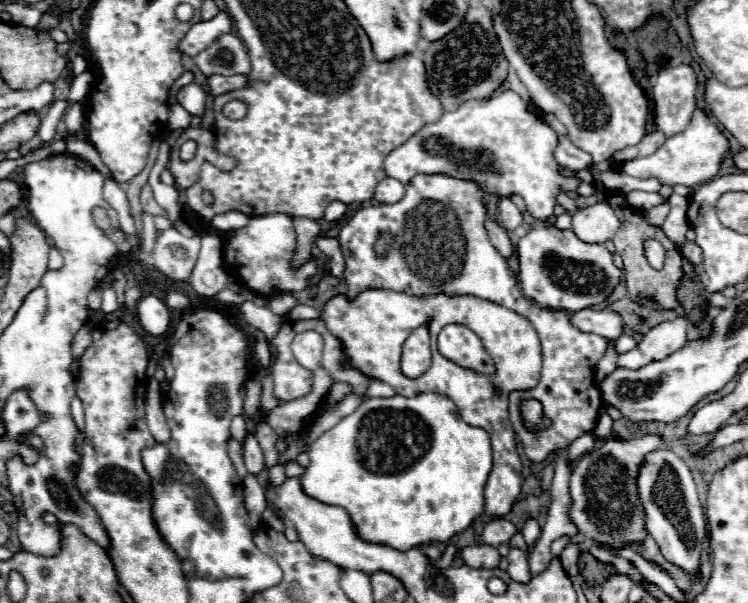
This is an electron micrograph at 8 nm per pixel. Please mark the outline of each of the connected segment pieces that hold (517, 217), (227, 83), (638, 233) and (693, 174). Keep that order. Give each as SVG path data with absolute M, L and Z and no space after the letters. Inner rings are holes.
M508 198L500 200L498 210L500 210L500 224L506 230L516 230L522 224L522 212Z
M210 76L208 78L208 84L210 84L210 90L214 96L220 96L220 94L226 94L230 90L236 90L236 88L242 88L246 84L246 76Z
M612 190L608 192L608 204L614 208L618 220L620 220L620 228L614 236L614 246L616 246L616 252L622 256L624 264L626 264L626 290L630 294L630 298L638 304L638 306L646 306L648 302L654 302L660 310L682 310L678 298L676 298L676 292L678 292L678 286L682 282L682 276L684 276L684 270L682 270L682 252L680 248L664 234L662 228L658 226L650 226L644 218L644 212L632 208L626 204L626 198L618 192L618 190ZM646 240L658 240L664 250L666 250L666 262L664 262L664 268L662 270L654 270L648 260L646 260L646 254L644 254L644 242Z
M696 108L690 124L680 134L670 136L660 150L652 156L630 160L622 166L622 172L636 176L636 178L658 178L662 184L684 184L684 186L698 186L712 180L718 172L726 156L730 154L730 142L722 134L722 130L712 122L710 114L704 108Z

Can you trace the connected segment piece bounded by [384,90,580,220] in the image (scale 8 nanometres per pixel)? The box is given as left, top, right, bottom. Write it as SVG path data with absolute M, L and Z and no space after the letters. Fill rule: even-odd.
M504 90L486 100L466 100L458 110L444 112L438 122L426 124L408 142L392 150L384 160L384 170L402 184L408 184L418 172L462 176L464 180L478 182L496 196L520 194L530 216L548 220L556 206L556 194L576 190L580 182L560 176L560 164L554 160L554 144L558 144L556 132L540 122L516 92ZM452 152L454 160L450 160ZM458 154L462 154L462 160Z

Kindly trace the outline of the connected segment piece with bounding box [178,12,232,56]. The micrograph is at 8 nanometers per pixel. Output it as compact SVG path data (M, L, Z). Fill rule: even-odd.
M220 12L216 18L212 18L210 22L198 22L194 24L184 38L178 42L178 52L186 54L190 52L190 56L196 56L198 52L202 52L204 48L208 48L218 36L226 34L232 30L232 22L230 16L226 12Z

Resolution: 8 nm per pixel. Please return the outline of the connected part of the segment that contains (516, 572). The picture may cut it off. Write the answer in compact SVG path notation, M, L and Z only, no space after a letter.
M512 548L508 554L508 574L518 584L528 584L532 578L528 568L528 556L518 548Z

